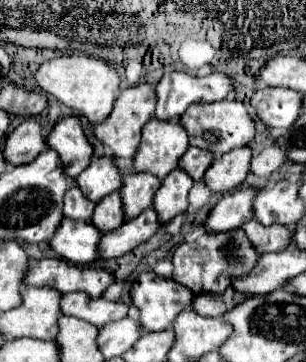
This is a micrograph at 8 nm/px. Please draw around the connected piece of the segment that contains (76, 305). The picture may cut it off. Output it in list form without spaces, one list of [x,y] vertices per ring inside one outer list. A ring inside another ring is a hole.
[[[75,291],[75,293],[63,295],[61,311],[63,315],[79,317],[101,329],[109,321],[123,319],[129,313],[129,305],[123,301],[109,301],[105,297],[89,299],[89,295],[85,295],[83,291]]]

